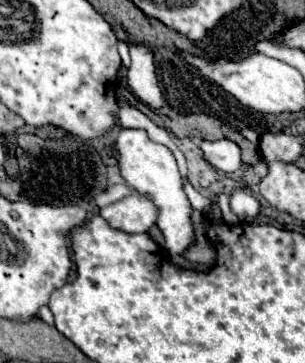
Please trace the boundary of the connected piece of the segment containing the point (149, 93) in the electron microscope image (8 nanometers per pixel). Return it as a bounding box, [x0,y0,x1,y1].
[128,43,164,109]

